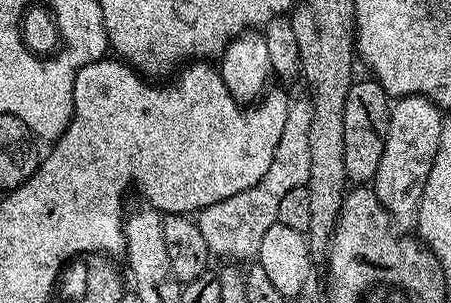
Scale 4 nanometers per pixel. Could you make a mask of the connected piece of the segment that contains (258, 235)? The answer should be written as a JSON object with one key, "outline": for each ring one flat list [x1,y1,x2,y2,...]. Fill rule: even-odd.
{"outline":[[297,104,290,105,289,115,283,128,283,136,275,148,275,156,271,160,271,168,267,168,267,176,257,186,247,188,219,204,211,204,203,208,195,218,199,232,203,232,203,240,207,240,210,255,217,254,221,260,237,260,233,258,256,259,260,252,260,244,267,228,277,223,279,200,291,192,291,188,308,183,311,173,309,161,309,123,311,114]]}

